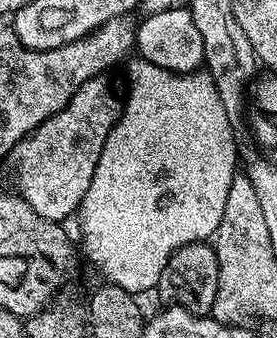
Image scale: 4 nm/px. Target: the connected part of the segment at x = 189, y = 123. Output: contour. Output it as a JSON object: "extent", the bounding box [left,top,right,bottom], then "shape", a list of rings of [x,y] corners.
{"extent":[76,57,240,297],"shape":[[[136,57],[134,59],[135,60],[128,67],[128,81],[130,83],[130,87],[128,89],[128,97],[125,96],[123,102],[122,114],[119,116],[119,121],[117,125],[115,125],[113,129],[109,131],[108,141],[105,143],[101,151],[100,161],[98,162],[98,165],[96,167],[96,173],[93,174],[92,185],[89,186],[89,193],[80,205],[76,213],[76,219],[79,219],[80,221],[80,231],[82,233],[82,243],[80,239],[80,247],[83,256],[85,257],[85,260],[87,257],[87,259],[94,265],[95,269],[104,277],[103,280],[106,283],[114,284],[118,288],[124,289],[124,291],[128,292],[130,295],[138,297],[141,296],[140,293],[146,293],[149,290],[151,292],[152,290],[155,290],[157,288],[158,283],[160,281],[160,274],[162,274],[162,272],[164,271],[164,266],[168,263],[168,259],[171,257],[175,249],[182,248],[186,244],[205,242],[206,240],[213,238],[216,229],[219,228],[221,218],[224,217],[225,202],[228,201],[228,194],[229,190],[232,187],[232,181],[238,174],[238,166],[240,160],[238,157],[238,135],[236,129],[231,125],[231,122],[228,120],[228,113],[225,112],[224,103],[220,98],[220,93],[218,93],[216,90],[215,82],[212,81],[212,77],[209,71],[205,69],[199,69],[196,71],[190,71],[186,75],[180,75],[174,72],[170,72],[168,70],[160,69],[159,66],[152,65],[151,62],[146,62],[140,57]]]}

